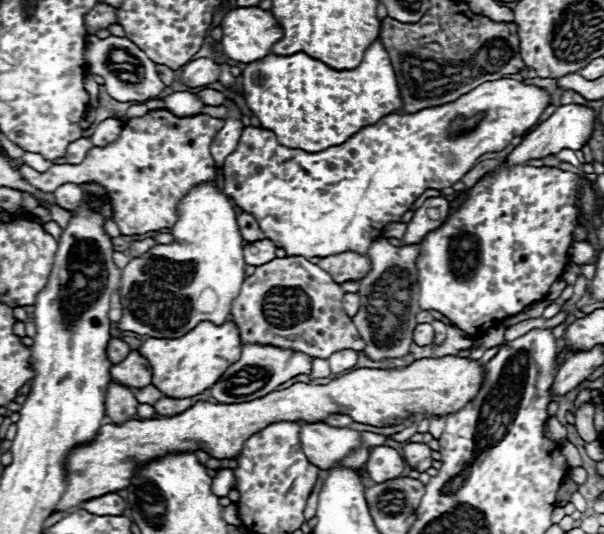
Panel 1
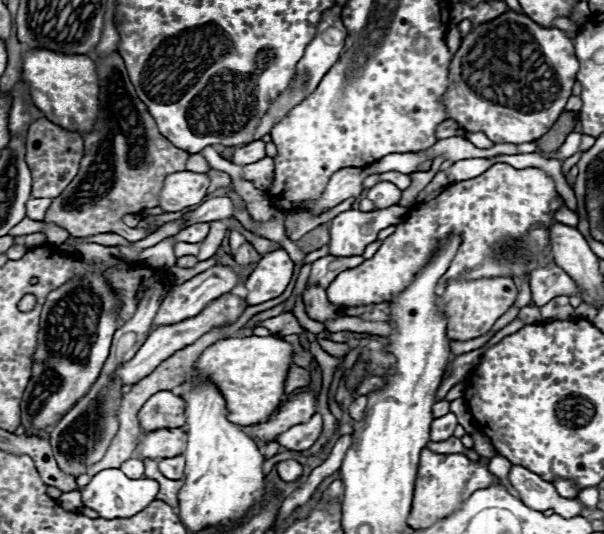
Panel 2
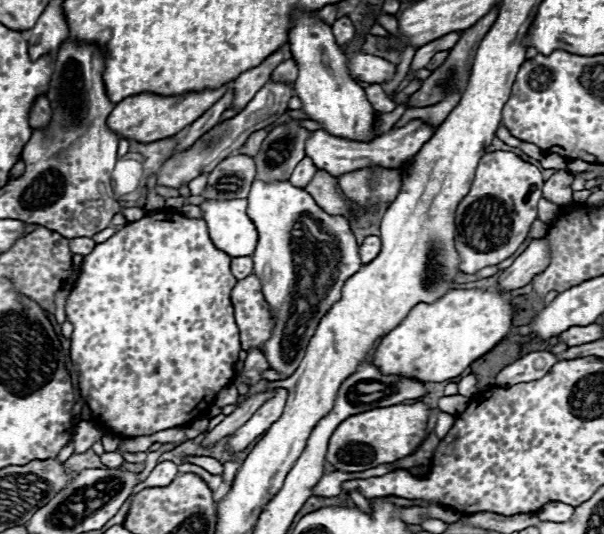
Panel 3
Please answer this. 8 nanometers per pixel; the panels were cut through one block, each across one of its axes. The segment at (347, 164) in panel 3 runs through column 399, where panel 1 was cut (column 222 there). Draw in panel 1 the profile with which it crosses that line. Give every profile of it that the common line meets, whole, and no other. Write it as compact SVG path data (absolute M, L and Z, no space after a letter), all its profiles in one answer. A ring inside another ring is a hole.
M226 100L224 106L228 108L228 118L226 118L222 130L214 136L212 146L210 146L212 158L214 158L214 162L216 162L218 168L222 168L224 166L224 158L236 150L238 138L240 138L242 128L244 128L242 122L240 122L240 110L236 108L236 104L230 102L230 100Z

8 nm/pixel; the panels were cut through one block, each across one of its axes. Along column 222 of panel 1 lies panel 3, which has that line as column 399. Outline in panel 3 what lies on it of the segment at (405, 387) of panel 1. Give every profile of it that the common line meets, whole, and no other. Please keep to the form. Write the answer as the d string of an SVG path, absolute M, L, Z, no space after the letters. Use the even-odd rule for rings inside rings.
M422 402L416 404L394 404L386 408L374 408L362 414L346 418L332 434L326 462L342 472L364 472L380 464L400 460L416 450L426 434L430 408Z

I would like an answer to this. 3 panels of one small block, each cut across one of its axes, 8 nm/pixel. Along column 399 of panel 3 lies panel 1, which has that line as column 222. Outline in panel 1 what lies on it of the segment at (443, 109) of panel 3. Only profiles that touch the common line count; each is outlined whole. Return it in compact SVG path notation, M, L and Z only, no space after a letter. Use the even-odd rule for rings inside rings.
M150 110L146 116L130 118L120 136L104 146L94 146L82 164L54 164L46 172L36 172L22 164L20 174L44 192L56 190L64 182L96 182L108 190L114 222L122 234L146 234L160 228L172 228L178 220L178 202L192 186L216 180L216 164L210 156L212 138L224 126L224 120L206 114L178 118L168 110Z

